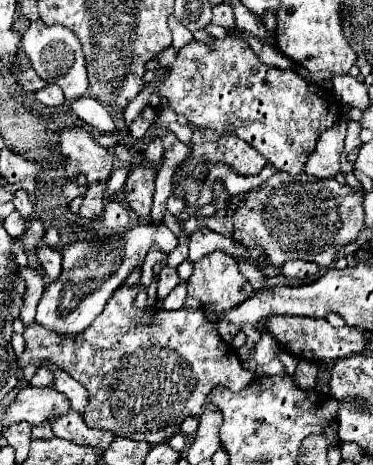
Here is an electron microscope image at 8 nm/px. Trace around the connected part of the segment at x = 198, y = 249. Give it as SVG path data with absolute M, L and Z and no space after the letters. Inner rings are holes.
M204 225L190 236L188 260L194 263L194 261L202 259L204 255L212 253L214 249L226 251L226 253L230 253L230 255L240 255L240 257L244 257L246 261L256 263L258 267L266 267L264 259L258 257L260 251L246 251L246 249L242 249L238 243L234 243L230 237L224 237L224 235L216 233L216 231L210 231L210 229L204 227Z

